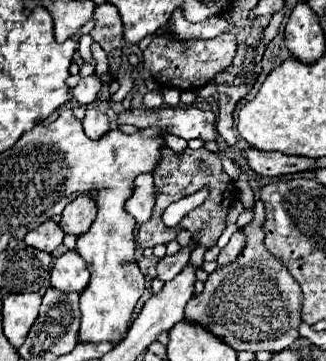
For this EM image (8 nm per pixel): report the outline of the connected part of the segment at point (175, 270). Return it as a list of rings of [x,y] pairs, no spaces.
[[[183,247],[177,255],[167,255],[165,259],[161,259],[161,261],[157,263],[157,271],[159,271],[157,279],[169,281],[171,277],[179,275],[179,273],[183,271],[183,267],[187,265],[189,255],[191,255],[191,249],[189,249],[189,247]]]

